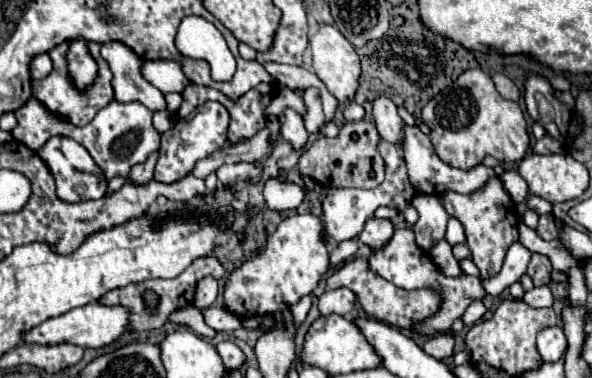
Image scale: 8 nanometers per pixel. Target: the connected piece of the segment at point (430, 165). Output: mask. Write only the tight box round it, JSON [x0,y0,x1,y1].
[403,126,493,194]

